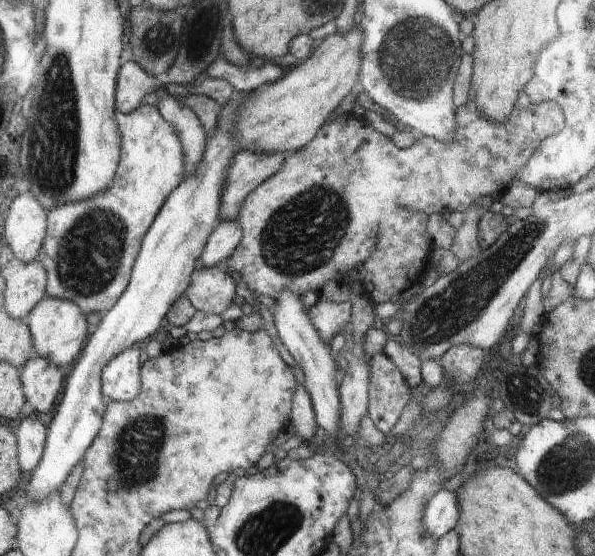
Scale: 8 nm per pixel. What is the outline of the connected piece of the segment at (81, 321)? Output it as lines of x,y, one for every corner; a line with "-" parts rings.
46,296
25,317
34,337
39,356
45,356
58,366
65,366
79,357
83,343
87,339
87,321
80,308
73,300

